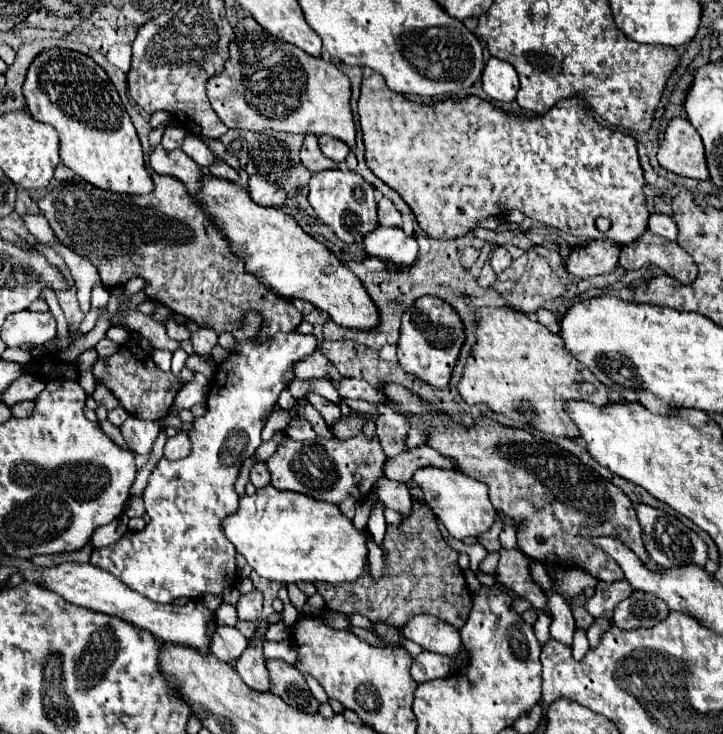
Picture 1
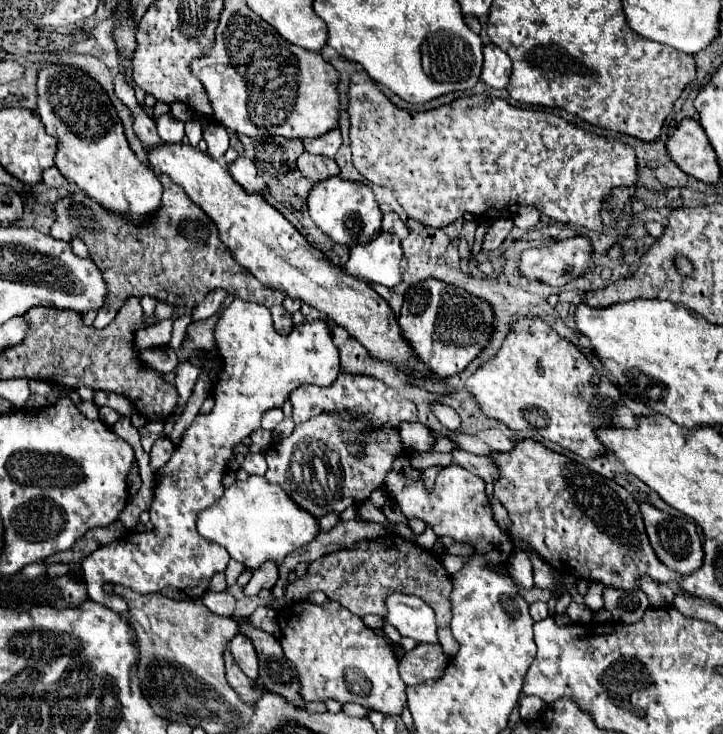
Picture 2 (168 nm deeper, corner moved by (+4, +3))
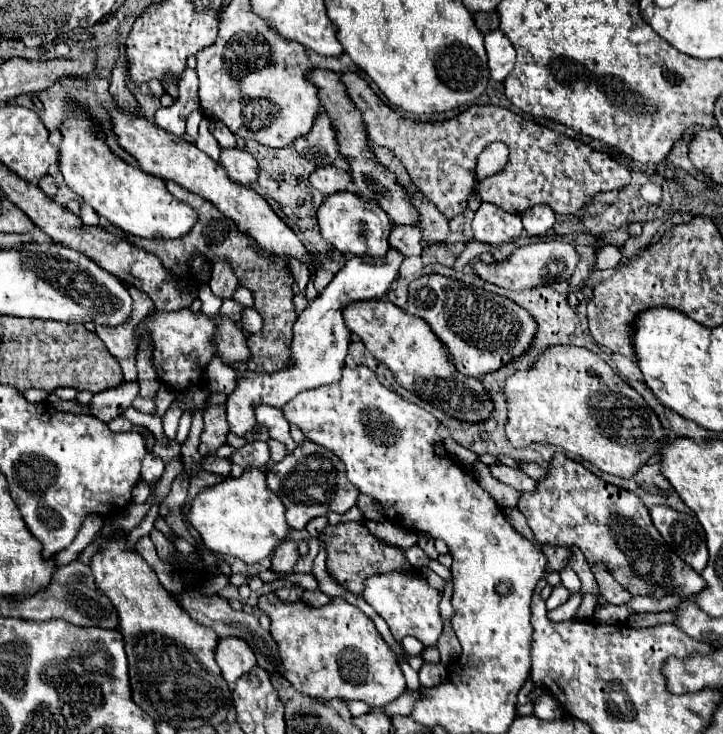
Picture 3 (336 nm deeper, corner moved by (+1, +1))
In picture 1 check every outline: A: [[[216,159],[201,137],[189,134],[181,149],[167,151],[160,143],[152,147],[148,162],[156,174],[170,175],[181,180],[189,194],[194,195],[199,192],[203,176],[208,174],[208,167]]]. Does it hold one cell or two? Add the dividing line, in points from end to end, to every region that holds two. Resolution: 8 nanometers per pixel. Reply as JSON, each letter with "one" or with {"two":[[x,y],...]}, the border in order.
{"A":{"two":[[181,148],[194,162],[206,170]]}}

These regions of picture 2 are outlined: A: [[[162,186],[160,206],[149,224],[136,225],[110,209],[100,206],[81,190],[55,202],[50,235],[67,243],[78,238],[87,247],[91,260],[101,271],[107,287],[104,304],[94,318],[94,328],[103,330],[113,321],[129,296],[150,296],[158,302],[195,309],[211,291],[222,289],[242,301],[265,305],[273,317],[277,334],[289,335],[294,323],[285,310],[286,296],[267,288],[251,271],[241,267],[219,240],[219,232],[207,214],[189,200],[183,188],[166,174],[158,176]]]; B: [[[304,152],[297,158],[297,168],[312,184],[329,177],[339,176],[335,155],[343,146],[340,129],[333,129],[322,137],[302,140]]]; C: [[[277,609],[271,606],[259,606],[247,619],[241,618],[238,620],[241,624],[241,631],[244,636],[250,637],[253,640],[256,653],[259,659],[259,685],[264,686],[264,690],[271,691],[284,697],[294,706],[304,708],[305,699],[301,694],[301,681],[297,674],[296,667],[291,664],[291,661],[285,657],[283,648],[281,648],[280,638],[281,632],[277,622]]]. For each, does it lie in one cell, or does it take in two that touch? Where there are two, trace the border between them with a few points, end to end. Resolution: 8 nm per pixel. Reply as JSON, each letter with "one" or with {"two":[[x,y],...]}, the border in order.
{"A":"one","B":{"two":[[304,151],[319,154],[334,158]]},"C":{"two":[[247,619],[255,628],[260,628],[279,640]]}}

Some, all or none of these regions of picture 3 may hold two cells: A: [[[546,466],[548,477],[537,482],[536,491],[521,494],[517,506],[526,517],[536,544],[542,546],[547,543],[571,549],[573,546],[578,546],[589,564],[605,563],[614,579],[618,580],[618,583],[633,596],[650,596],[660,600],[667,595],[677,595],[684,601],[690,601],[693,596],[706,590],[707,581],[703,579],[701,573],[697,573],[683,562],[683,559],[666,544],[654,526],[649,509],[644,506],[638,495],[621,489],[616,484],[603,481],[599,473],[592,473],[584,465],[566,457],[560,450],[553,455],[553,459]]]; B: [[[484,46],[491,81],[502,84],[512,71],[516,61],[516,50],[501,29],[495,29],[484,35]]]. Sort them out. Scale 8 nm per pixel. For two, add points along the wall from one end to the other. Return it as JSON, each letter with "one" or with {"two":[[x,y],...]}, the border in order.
{"A":"one","B":"one"}

